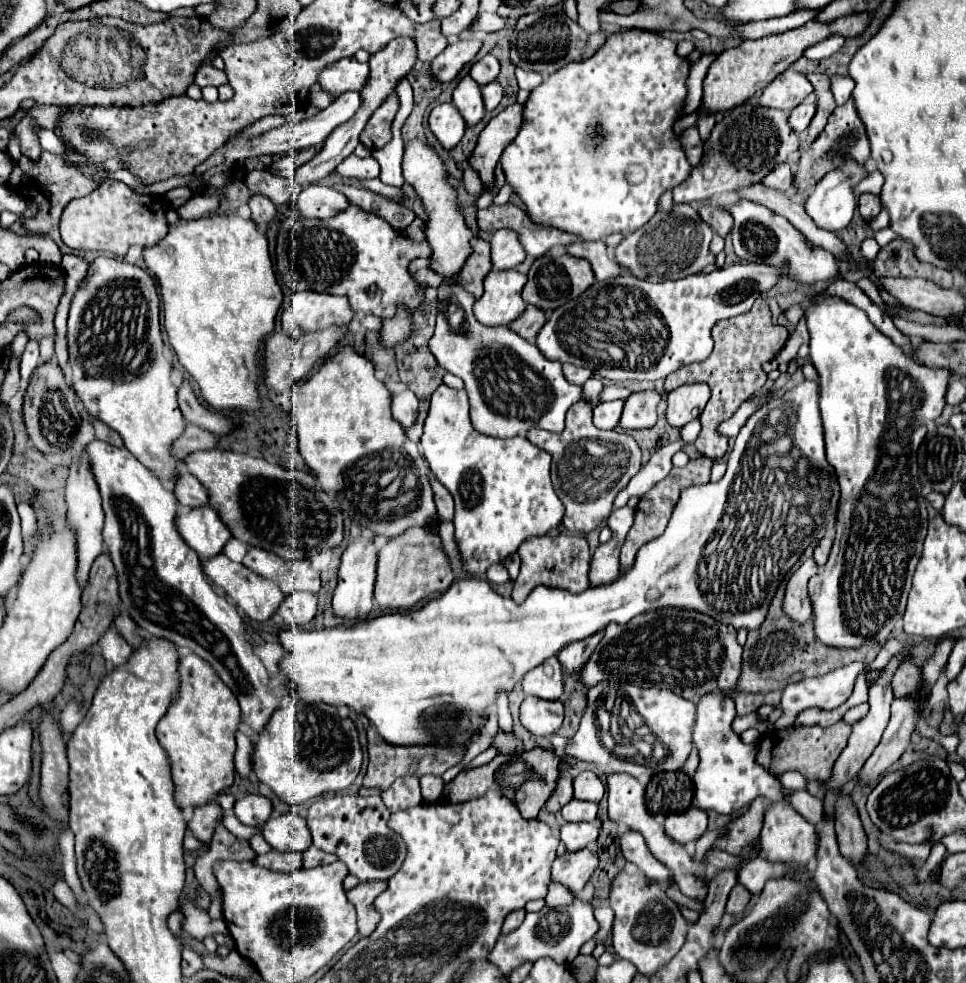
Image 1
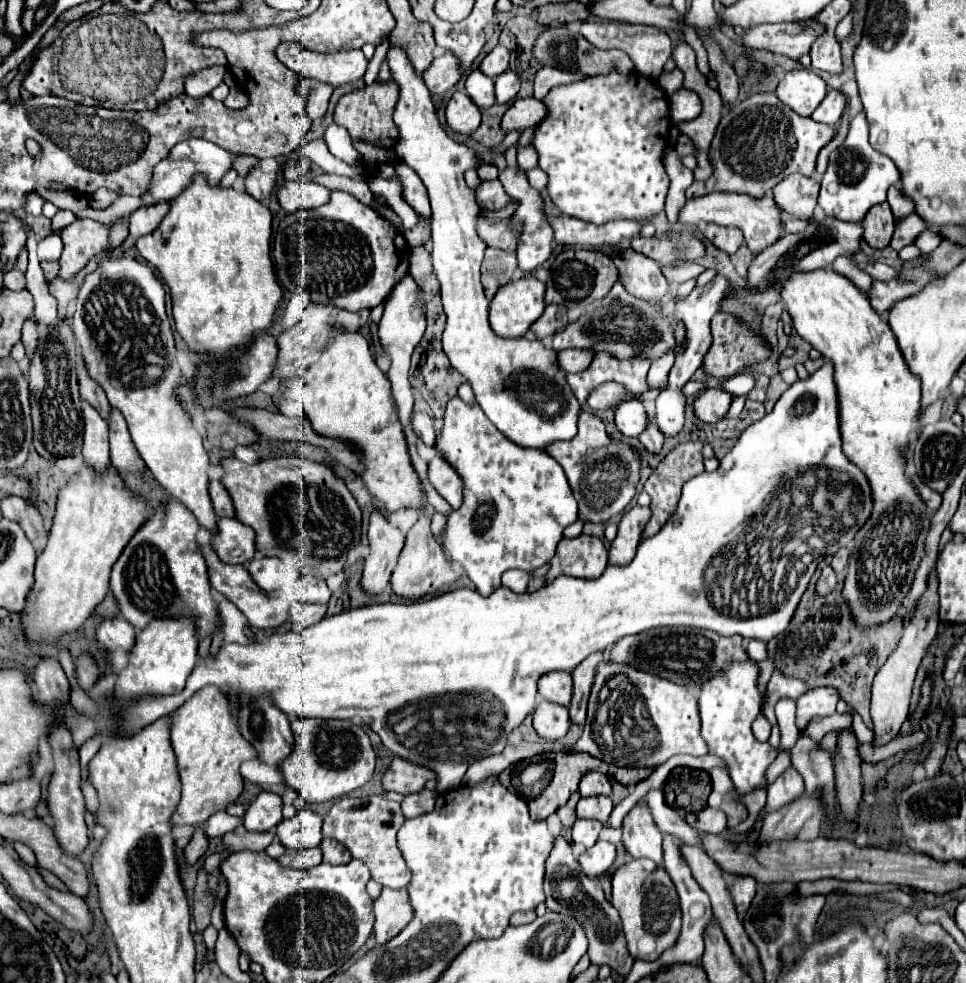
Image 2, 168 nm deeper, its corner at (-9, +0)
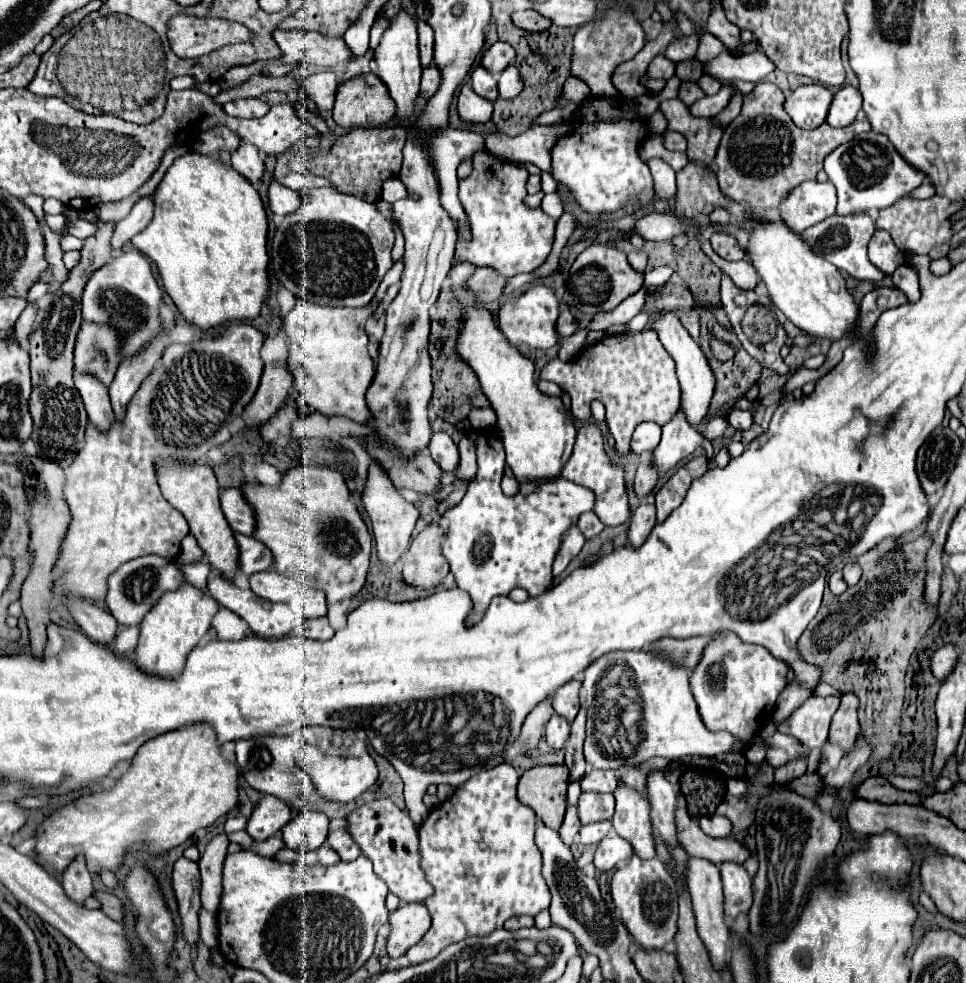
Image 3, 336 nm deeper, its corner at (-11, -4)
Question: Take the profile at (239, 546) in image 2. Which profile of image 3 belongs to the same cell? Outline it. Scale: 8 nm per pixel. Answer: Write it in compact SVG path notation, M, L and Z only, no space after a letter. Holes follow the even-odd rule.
M236 533L234 537L236 537L238 549L240 549L240 559L238 559L240 571L244 571L246 575L252 575L252 573L270 569L272 553L264 543L260 543L254 537L244 537L240 533Z

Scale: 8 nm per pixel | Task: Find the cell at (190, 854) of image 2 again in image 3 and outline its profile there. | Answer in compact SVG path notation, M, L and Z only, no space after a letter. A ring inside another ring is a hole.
M180 857L174 865L172 883L182 917L182 935L190 945L198 941L198 911L200 911L200 873L198 863Z

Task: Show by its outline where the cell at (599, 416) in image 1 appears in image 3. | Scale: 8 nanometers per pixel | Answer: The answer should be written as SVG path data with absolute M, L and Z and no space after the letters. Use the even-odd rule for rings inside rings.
M644 421L634 429L630 449L638 455L650 453L652 449L656 449L658 441L660 441L660 425L656 425L652 421Z

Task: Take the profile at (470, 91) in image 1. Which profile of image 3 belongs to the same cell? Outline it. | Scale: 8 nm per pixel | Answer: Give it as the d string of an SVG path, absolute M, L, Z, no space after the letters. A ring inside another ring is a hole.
M476 67L476 69L472 71L472 75L470 75L470 85L472 85L472 89L474 89L480 97L484 97L484 99L488 99L488 101L496 101L496 99L498 99L496 79L494 79L494 75L488 73L484 67Z

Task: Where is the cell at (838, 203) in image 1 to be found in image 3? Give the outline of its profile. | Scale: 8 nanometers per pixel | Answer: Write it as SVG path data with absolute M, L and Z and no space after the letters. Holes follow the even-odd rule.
M876 131L860 133L852 141L836 147L824 161L828 181L838 191L838 215L872 213L894 205L924 181L924 173L910 167L892 147L888 137Z

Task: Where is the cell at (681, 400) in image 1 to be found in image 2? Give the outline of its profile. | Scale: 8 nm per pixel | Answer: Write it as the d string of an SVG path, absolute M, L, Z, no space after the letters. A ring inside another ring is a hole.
M710 387L698 395L694 403L694 411L696 411L696 417L702 419L704 423L716 423L718 419L726 417L730 405L732 405L730 393L722 391L720 387L718 389Z

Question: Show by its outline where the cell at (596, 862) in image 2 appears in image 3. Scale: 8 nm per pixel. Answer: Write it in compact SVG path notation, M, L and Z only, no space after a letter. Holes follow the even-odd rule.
M608 835L604 841L600 841L600 847L596 849L594 867L598 871L610 871L622 859L630 859L632 855L634 855L632 845L626 839L618 837L618 835Z

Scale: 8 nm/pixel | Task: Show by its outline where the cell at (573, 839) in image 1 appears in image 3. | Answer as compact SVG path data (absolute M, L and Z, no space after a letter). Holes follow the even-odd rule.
M600 821L600 823L590 823L590 825L584 825L580 829L580 843L582 845L590 845L590 843L598 843L602 841L612 829L612 823L610 821Z

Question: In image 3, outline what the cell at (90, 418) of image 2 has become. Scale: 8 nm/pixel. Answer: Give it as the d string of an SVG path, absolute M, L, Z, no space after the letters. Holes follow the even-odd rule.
M74 371L74 383L76 389L84 401L88 419L94 427L100 429L100 433L106 433L112 423L114 423L114 413L110 407L110 397L108 397L108 389L96 381L90 375L82 375L78 371Z

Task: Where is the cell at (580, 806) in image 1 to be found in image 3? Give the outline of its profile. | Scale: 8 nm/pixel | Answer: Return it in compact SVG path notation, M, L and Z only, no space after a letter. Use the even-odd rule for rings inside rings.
M582 793L578 799L578 811L582 825L612 819L614 795L610 793Z

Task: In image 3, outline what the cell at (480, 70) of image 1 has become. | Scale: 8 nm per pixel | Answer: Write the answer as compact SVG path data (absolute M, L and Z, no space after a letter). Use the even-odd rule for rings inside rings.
M496 41L482 57L482 67L488 69L492 75L502 73L512 61L514 61L514 49L512 45L504 43L504 41Z

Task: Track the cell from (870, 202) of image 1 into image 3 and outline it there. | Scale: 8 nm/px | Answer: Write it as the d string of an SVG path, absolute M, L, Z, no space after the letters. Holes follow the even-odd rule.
M884 229L874 231L872 241L868 243L868 259L882 273L894 273L894 269L904 263L904 255L896 249L896 243L888 237L888 233L884 233Z

